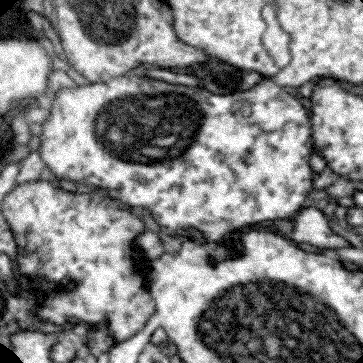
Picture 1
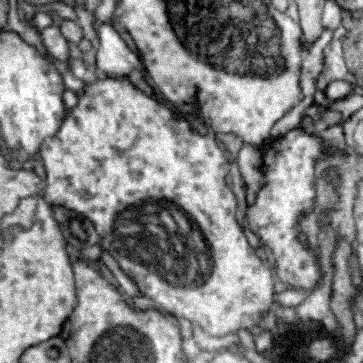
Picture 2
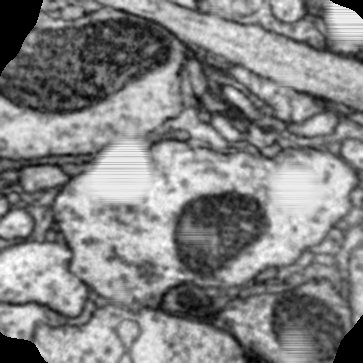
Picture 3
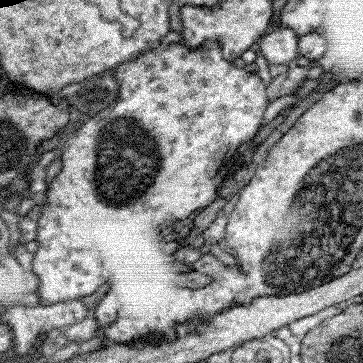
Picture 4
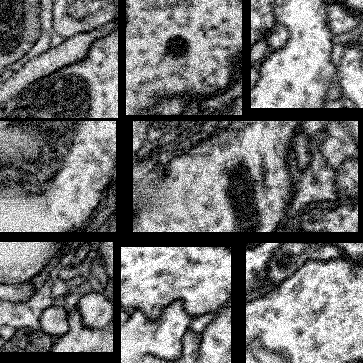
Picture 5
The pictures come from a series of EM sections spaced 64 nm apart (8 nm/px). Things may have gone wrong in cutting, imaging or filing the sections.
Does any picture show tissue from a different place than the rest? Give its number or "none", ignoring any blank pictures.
none

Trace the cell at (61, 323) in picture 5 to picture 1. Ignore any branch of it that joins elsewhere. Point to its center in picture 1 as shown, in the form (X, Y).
(355, 216)

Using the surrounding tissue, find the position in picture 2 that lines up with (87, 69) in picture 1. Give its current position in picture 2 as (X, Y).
(176, 329)

